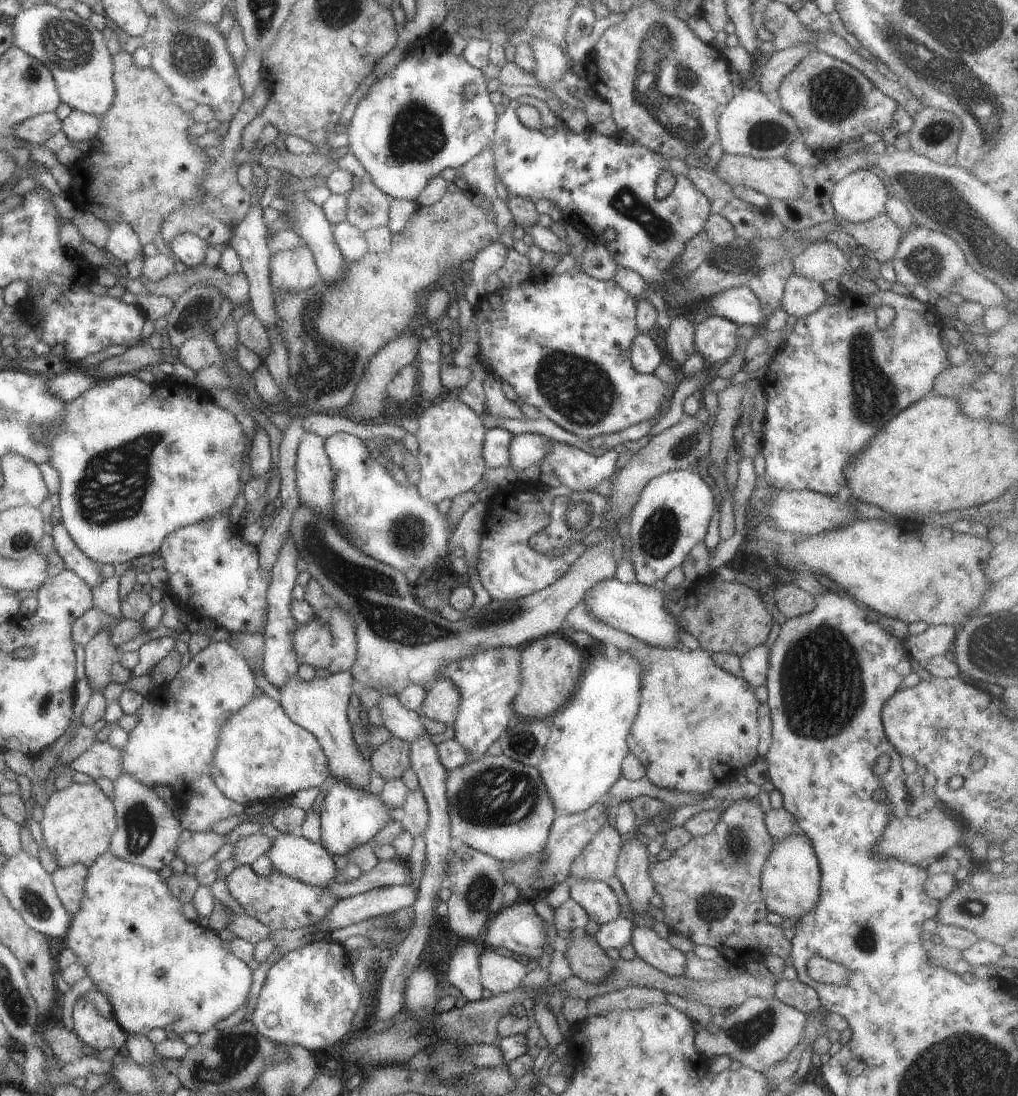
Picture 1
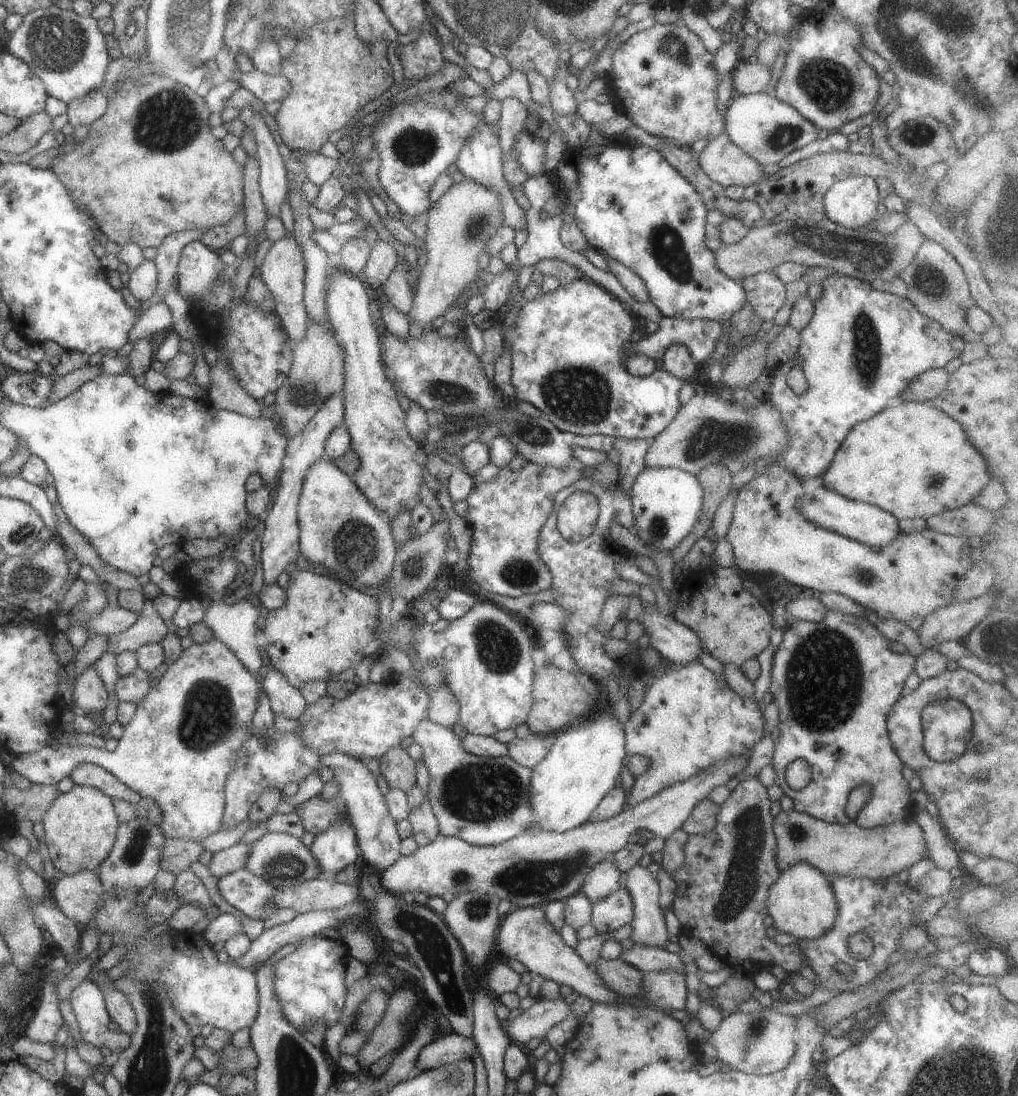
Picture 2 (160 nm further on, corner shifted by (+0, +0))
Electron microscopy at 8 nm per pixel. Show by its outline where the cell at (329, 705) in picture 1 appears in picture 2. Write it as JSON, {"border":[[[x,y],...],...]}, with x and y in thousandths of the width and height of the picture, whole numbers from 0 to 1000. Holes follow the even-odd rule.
{"border":[[[327,685],[313,692],[315,700],[321,700],[332,717],[332,724],[339,733],[342,746],[348,755],[352,776],[357,785],[363,788],[367,796],[373,797],[393,782],[392,762],[388,749],[379,738],[376,727],[358,693]]]}

